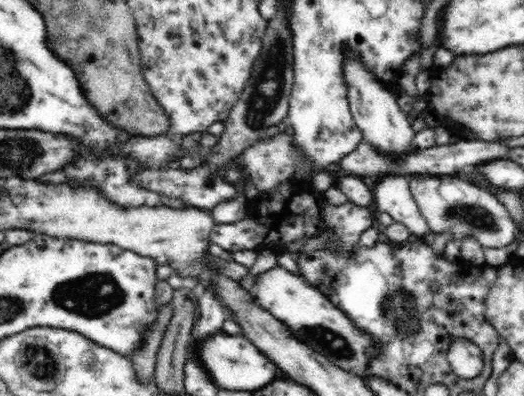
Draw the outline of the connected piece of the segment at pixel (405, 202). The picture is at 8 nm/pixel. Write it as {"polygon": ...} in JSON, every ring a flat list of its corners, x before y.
{"polygon":[[380,175,369,181,379,211,385,211,395,222,405,224,411,239,429,239,431,233,427,220,412,196,407,177]]}

